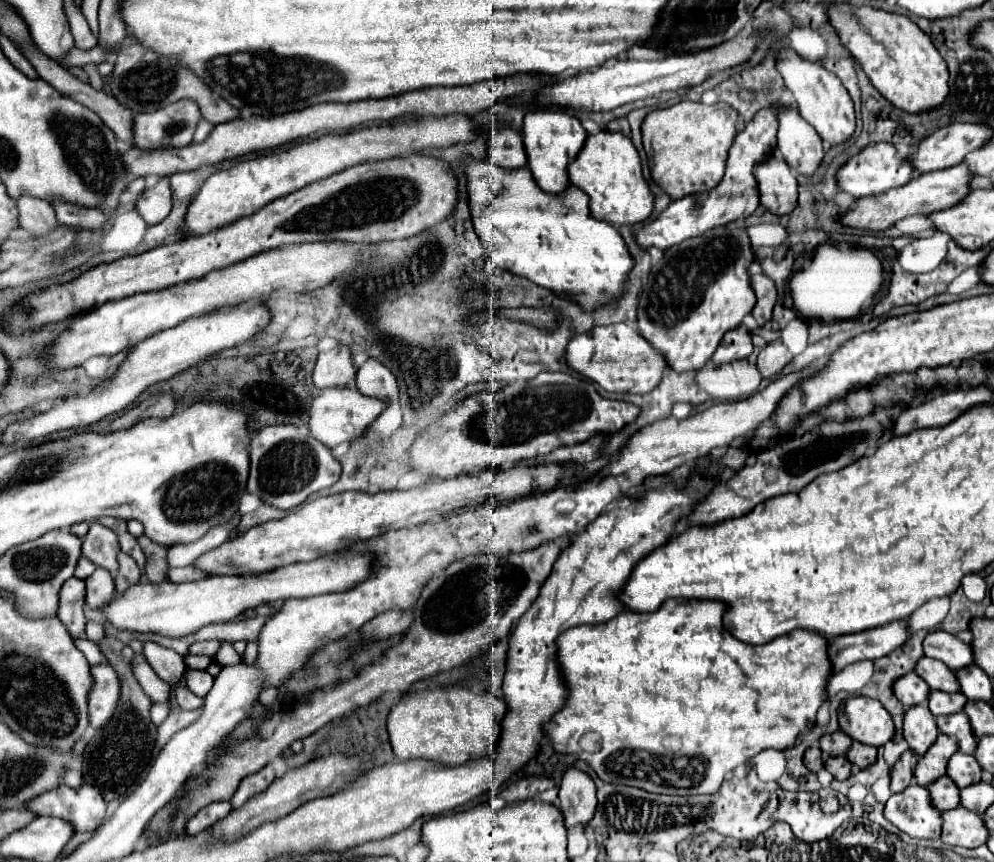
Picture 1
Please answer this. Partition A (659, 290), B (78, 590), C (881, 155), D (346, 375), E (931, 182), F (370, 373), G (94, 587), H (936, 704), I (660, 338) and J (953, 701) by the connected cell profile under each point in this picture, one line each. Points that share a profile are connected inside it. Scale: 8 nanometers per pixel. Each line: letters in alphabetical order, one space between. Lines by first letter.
A I
B
C
D
E
F
G
H J

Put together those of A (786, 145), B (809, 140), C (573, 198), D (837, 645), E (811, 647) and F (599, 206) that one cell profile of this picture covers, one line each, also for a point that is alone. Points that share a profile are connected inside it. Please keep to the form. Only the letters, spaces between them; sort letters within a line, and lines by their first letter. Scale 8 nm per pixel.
A B
C
D
E
F

